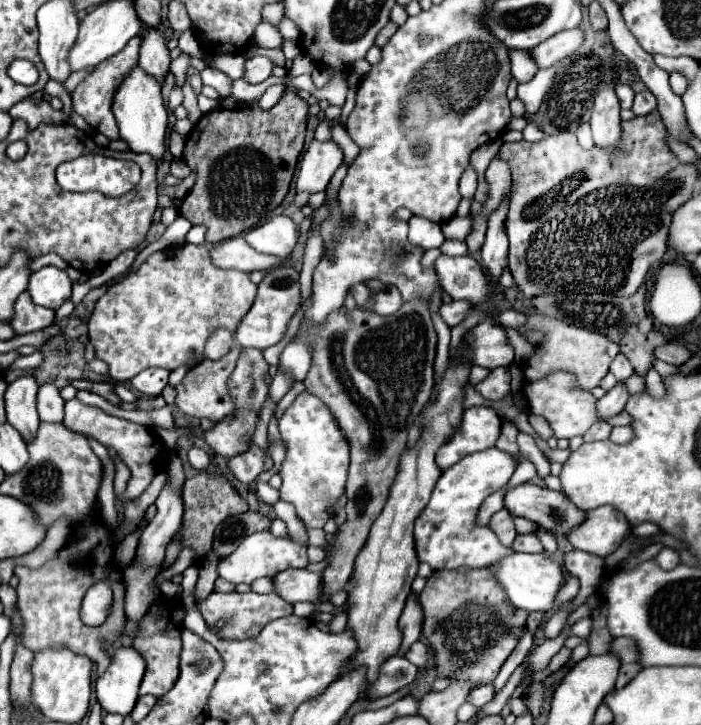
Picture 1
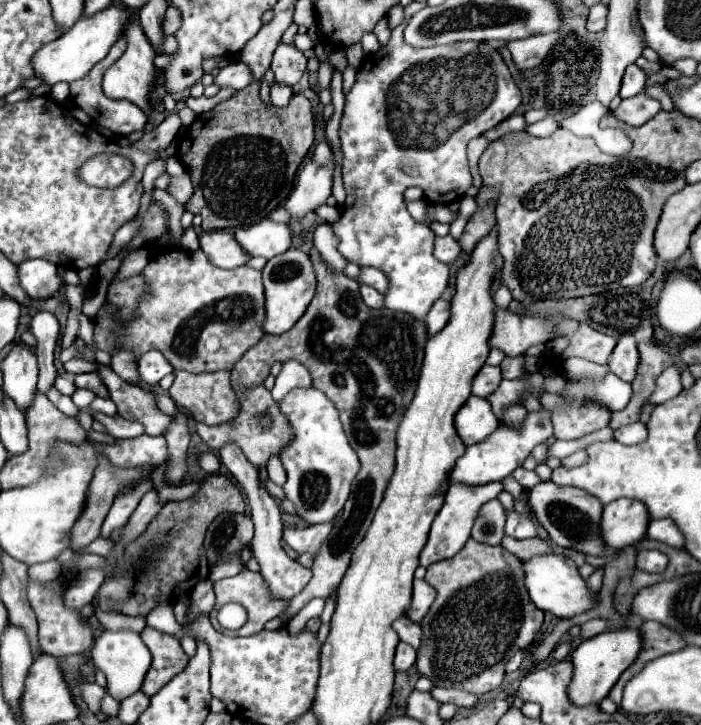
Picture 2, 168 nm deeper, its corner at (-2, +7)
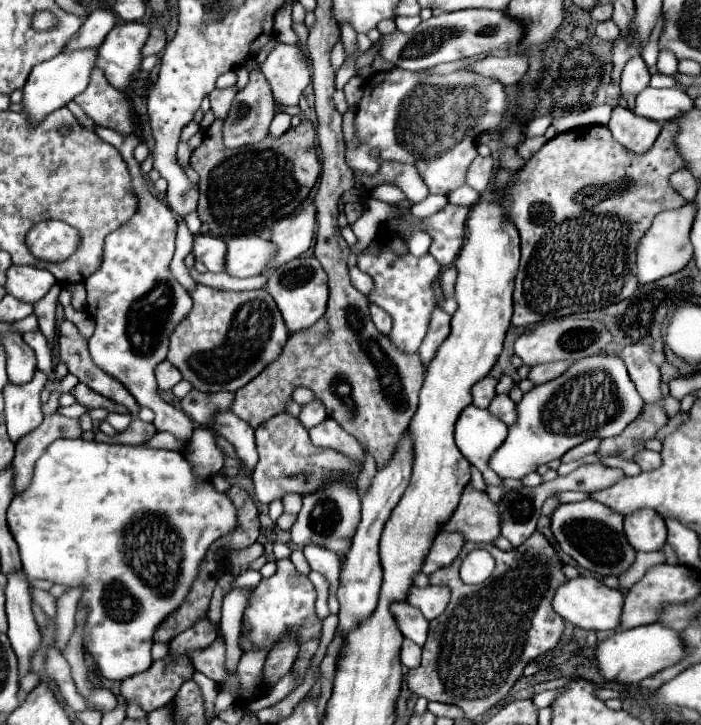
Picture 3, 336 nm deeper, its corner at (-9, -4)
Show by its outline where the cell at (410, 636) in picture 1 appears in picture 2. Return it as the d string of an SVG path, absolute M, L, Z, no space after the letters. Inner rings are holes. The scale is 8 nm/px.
M414 580L414 596L412 596L412 604L408 610L408 618L416 624L422 622L422 618L426 616L428 608L432 606L436 596L436 590L432 586L428 586L424 580Z

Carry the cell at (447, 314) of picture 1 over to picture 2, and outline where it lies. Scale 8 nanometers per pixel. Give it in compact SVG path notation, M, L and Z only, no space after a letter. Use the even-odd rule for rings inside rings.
M436 300L434 306L430 308L428 316L426 316L426 324L428 324L428 332L436 334L440 332L450 320L450 302L448 300Z

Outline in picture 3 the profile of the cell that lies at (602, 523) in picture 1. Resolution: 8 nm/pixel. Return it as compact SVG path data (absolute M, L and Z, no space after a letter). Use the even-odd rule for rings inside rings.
M639 509L625 515L627 539L637 551L661 551L667 541L665 519L653 509Z

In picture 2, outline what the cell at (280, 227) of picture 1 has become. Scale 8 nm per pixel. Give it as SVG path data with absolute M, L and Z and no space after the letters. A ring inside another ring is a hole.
M262 220L250 228L238 228L236 240L242 244L242 248L252 256L264 256L274 258L276 254L282 254L292 244L292 228L284 222L274 220Z

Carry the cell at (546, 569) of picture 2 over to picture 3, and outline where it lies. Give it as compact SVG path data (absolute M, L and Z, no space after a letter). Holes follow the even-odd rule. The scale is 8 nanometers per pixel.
M577 577L569 579L565 587L559 587L553 599L555 611L565 619L571 621L575 627L587 631L617 631L621 625L621 611L623 611L625 593L619 589L609 589L595 577Z

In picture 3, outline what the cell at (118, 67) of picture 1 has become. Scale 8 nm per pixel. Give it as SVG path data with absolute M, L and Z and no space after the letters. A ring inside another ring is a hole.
M93 69L89 87L75 97L77 105L97 123L109 129L117 129L119 133L135 133L131 121L131 105L123 97L121 91L111 87L103 75L103 71Z

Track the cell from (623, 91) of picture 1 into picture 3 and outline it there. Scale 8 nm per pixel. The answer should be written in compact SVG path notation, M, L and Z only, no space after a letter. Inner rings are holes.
M635 55L627 61L623 73L621 73L621 93L623 97L627 95L637 95L639 91L643 91L649 85L649 69L645 65L645 61L641 59L641 55Z

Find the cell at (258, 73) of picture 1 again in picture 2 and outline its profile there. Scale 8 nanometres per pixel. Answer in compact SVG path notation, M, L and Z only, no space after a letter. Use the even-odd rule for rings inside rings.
M238 60L238 62L232 62L226 68L222 68L214 82L218 86L232 86L236 90L242 90L242 88L246 88L252 82L252 78L254 78L252 68Z

